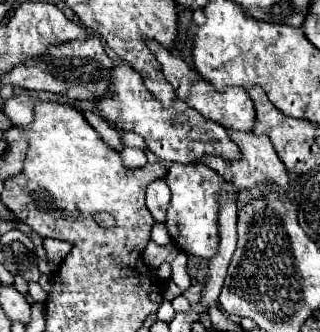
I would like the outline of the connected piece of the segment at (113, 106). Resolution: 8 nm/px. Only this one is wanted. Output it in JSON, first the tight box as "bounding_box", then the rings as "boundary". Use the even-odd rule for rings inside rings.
{"bounding_box":[97,61,241,165],"boundary":[[[125,61],[115,63],[113,77],[111,77],[111,91],[103,99],[97,99],[97,111],[113,127],[139,133],[145,139],[149,151],[169,163],[191,165],[191,163],[199,163],[203,155],[215,155],[215,157],[227,159],[227,161],[241,159],[241,151],[231,141],[225,127],[221,127],[219,123],[213,123],[209,119],[203,119],[203,115],[199,115],[195,109],[187,107],[187,103],[183,103],[181,99],[175,99],[173,105],[169,109],[165,109],[145,89],[141,75],[137,71],[133,71]]]}

